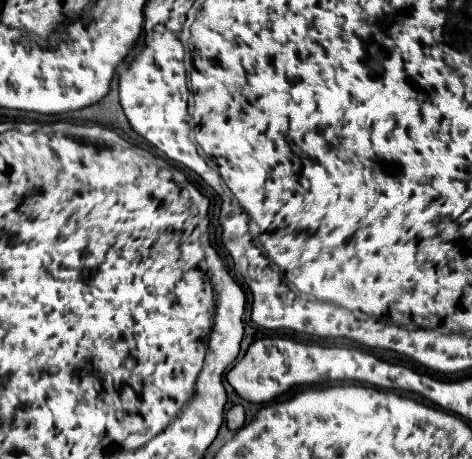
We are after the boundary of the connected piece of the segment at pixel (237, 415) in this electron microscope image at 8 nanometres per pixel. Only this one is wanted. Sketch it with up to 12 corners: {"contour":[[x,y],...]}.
{"contour":[[234,406],[228,410],[228,430],[244,426],[244,408]]}

